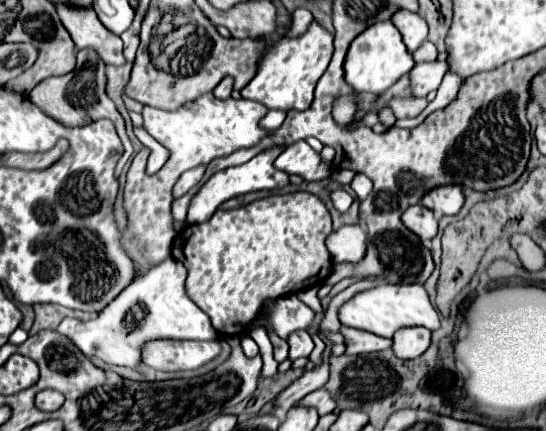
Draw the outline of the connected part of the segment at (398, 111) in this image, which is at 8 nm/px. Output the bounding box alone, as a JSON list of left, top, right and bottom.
[388,98,428,118]

